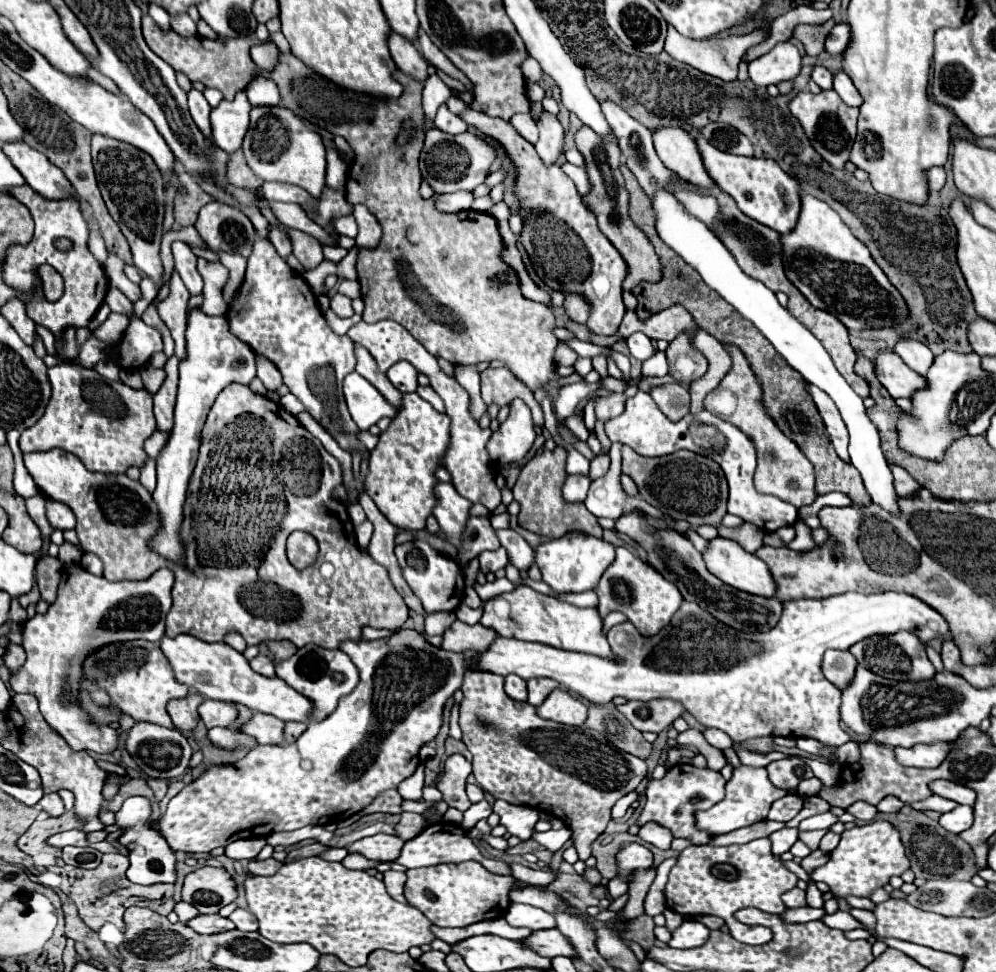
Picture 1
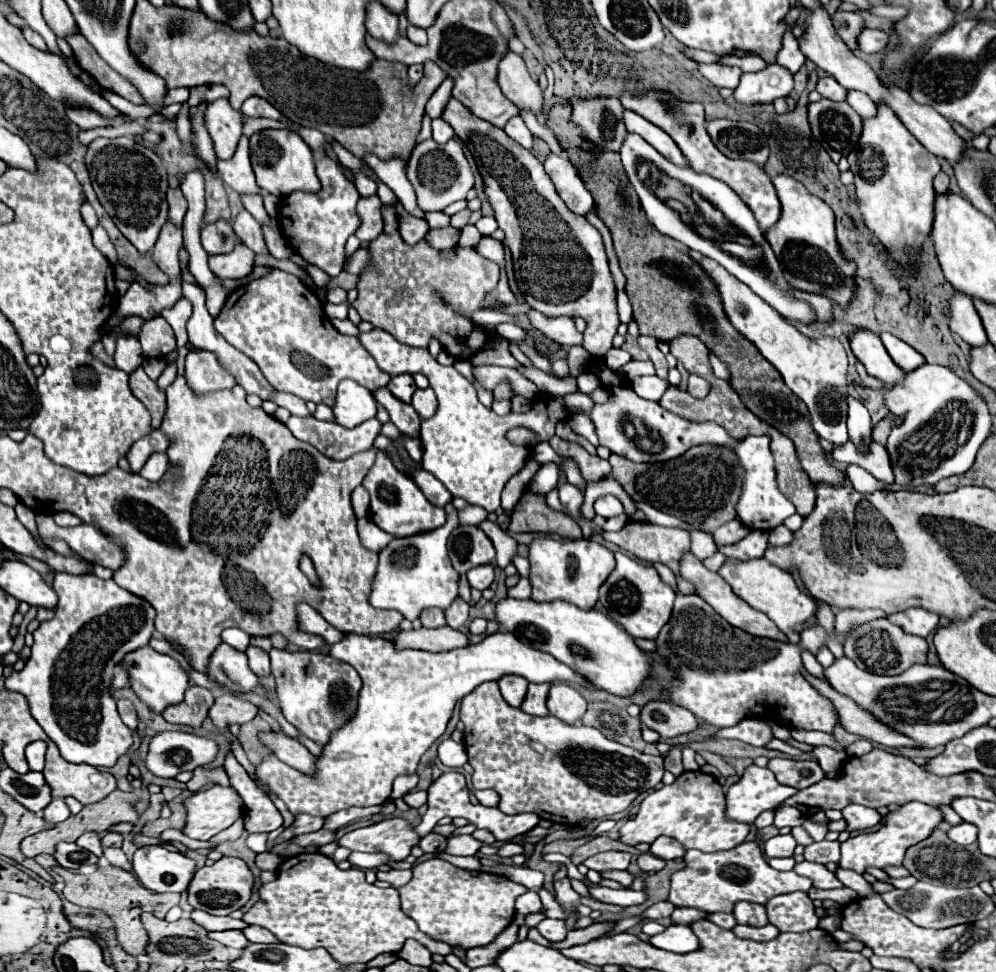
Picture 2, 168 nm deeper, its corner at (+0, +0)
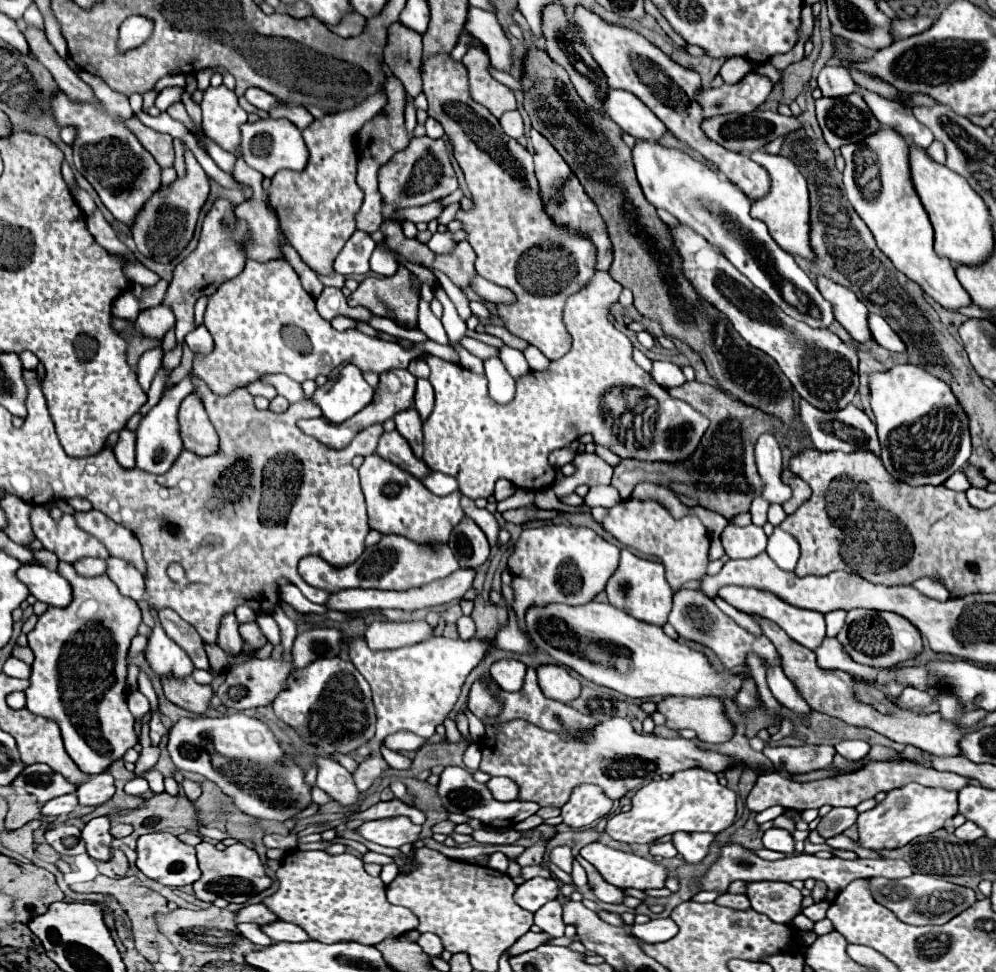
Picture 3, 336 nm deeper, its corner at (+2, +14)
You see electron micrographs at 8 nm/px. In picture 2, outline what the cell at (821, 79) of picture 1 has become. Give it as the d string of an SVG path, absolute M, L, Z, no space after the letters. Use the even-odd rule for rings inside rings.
M822 77L822 79L818 79L816 91L822 97L830 99L830 101L846 101L846 95L848 95L848 91L834 77Z

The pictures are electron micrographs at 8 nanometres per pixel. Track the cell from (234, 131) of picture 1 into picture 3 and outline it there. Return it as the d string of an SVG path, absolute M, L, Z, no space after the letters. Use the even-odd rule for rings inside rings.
M208 87L202 99L202 127L204 135L218 143L226 151L236 151L240 143L240 125L246 123L246 113L238 105L234 91L220 87Z

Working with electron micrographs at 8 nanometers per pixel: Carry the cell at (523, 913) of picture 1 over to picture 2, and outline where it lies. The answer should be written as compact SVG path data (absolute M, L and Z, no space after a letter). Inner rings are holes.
M542 919L538 925L536 925L536 929L540 931L540 935L544 937L544 939L548 939L550 943L554 943L554 941L562 941L564 937L566 937L566 933L568 933L568 927L566 927L566 923L564 921L560 921L560 919Z

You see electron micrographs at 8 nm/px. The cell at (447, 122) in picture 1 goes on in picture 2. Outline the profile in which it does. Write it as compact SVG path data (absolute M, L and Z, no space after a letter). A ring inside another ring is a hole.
M434 119L432 121L432 139L440 145L444 145L446 141L450 141L454 137L454 131L450 131L450 125L442 119Z

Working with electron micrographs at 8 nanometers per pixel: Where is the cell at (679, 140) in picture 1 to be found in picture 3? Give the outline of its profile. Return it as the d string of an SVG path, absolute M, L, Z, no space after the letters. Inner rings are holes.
M610 89L604 111L622 131L634 135L636 139L660 141L666 135L664 123L660 123L658 117L628 91Z

